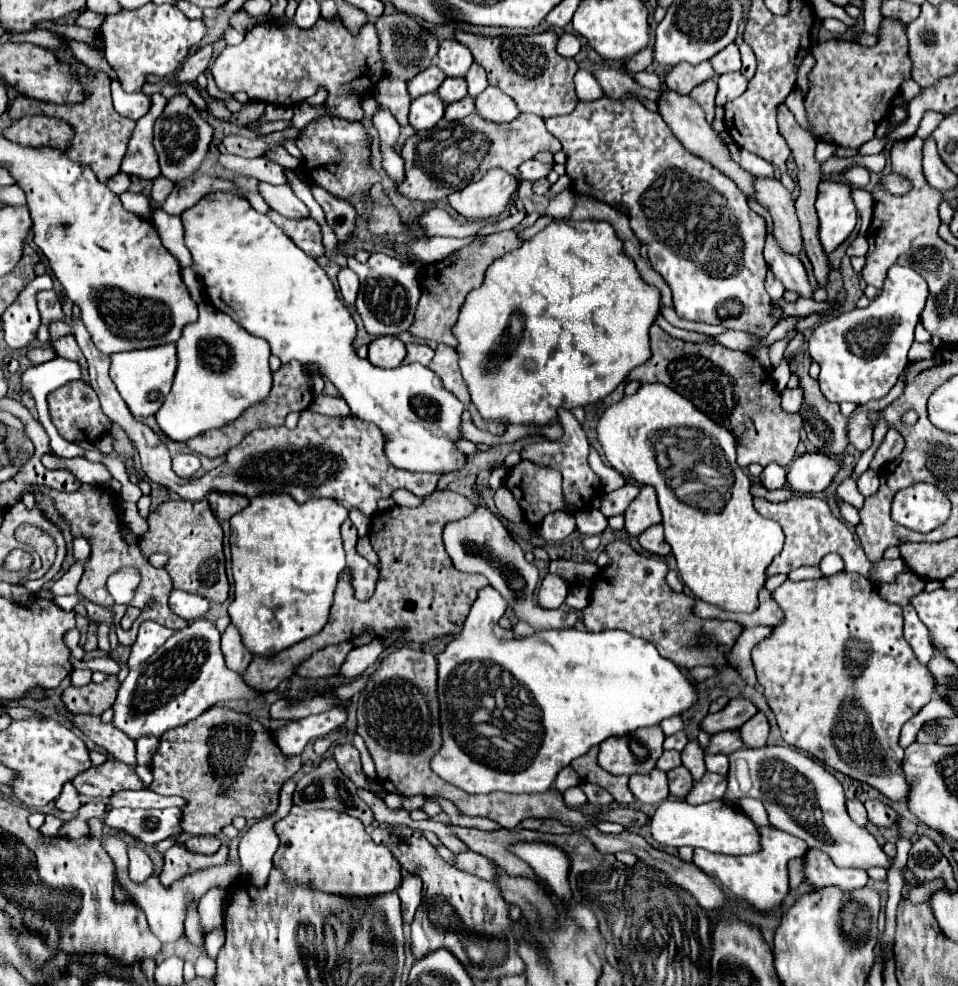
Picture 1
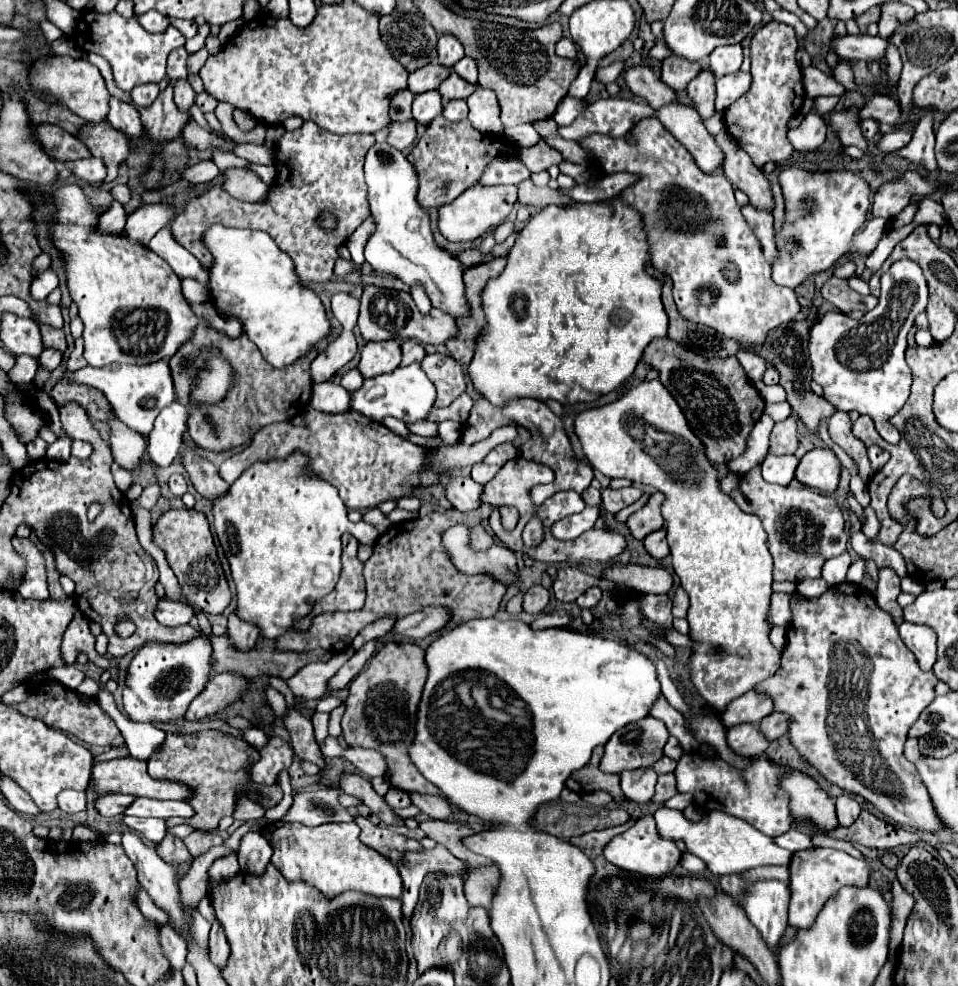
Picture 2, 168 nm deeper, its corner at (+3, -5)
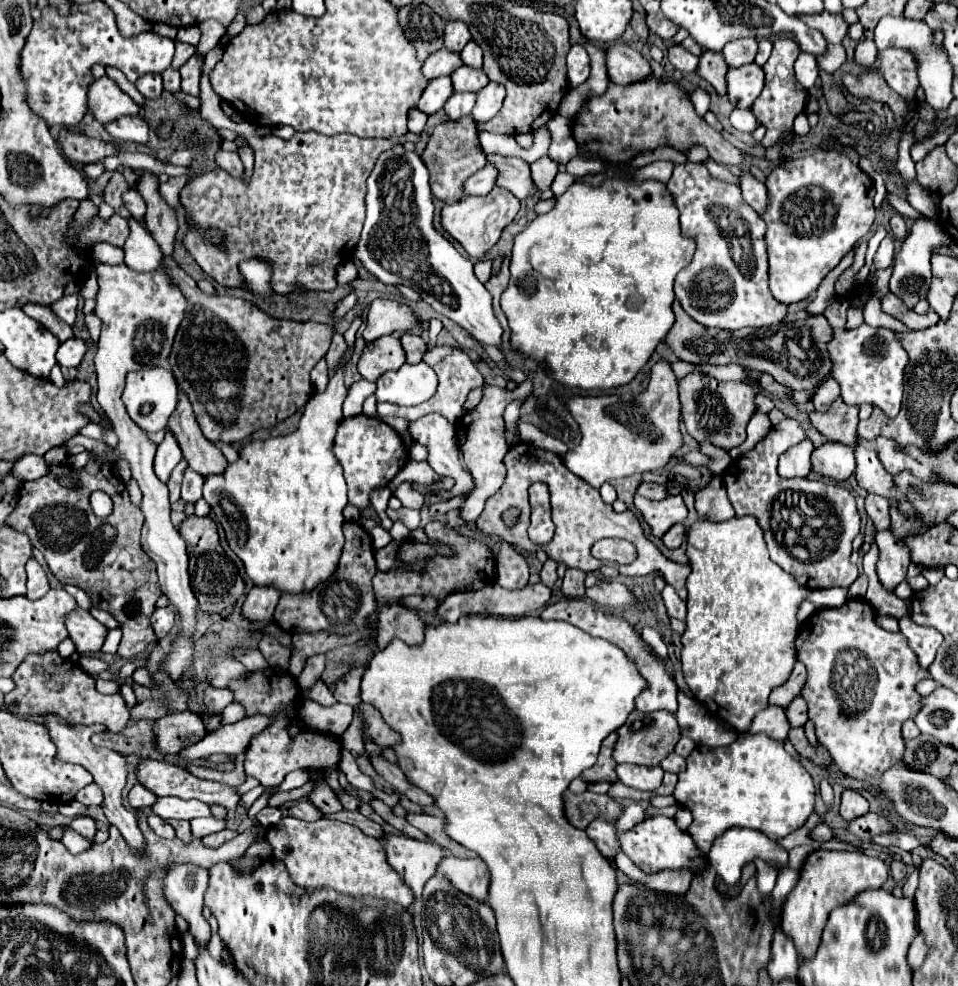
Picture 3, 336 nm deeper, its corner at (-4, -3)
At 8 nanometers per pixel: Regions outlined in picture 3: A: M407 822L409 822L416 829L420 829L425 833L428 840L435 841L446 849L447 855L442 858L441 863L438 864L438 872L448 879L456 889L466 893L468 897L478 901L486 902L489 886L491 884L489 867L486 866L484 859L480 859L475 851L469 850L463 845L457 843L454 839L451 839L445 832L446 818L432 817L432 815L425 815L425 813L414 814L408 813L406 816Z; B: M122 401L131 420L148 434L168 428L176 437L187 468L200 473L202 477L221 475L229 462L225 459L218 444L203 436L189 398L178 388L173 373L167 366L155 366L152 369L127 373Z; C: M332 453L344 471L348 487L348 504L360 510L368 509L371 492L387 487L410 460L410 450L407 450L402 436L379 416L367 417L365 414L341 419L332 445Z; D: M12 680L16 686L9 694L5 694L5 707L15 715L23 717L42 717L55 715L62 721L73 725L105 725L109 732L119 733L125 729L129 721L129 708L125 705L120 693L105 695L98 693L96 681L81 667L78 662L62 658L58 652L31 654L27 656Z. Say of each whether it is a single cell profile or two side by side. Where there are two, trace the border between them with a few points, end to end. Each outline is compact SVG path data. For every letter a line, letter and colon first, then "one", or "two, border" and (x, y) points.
A: two, border (447, 853), (449, 852), (458, 858), (477, 857)
B: two, border (179, 389), (176, 407), (168, 418), (168, 427)
C: one
D: one

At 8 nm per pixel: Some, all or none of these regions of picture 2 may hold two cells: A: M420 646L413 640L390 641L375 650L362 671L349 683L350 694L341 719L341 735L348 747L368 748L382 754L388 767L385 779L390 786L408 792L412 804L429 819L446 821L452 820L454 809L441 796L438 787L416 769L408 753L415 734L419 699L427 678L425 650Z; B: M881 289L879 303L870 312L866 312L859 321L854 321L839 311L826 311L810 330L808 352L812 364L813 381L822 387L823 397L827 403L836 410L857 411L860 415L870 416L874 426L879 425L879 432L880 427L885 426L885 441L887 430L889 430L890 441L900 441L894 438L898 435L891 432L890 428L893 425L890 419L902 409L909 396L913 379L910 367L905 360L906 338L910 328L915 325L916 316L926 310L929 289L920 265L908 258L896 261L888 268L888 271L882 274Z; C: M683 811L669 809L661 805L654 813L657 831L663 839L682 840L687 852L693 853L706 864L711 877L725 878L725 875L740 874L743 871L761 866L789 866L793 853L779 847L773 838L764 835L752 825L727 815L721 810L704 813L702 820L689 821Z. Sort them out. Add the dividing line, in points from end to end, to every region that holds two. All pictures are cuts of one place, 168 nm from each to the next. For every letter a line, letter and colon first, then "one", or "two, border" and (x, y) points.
A: two, border (408, 792), (421, 791), (423, 793), (440, 795)
B: one
C: one

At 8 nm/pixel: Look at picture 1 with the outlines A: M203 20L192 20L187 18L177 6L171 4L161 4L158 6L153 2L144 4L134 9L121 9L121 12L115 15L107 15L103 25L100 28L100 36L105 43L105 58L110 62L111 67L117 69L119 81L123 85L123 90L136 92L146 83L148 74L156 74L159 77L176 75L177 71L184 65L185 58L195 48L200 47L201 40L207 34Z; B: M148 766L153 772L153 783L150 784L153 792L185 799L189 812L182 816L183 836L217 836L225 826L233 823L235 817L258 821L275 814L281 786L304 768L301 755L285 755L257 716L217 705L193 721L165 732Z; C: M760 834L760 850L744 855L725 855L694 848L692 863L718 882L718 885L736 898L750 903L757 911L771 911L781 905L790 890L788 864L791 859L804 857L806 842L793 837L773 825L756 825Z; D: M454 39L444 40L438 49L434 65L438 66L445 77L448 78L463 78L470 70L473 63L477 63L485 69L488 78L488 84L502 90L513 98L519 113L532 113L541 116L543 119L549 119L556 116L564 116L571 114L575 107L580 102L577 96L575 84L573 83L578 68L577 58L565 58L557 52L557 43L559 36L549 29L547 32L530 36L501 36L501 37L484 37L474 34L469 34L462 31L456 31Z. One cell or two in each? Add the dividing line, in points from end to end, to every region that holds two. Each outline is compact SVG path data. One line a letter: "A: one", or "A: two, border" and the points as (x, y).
A: one
B: one
C: one
D: two, border (454, 39), (459, 40), (469, 50), (474, 62)

